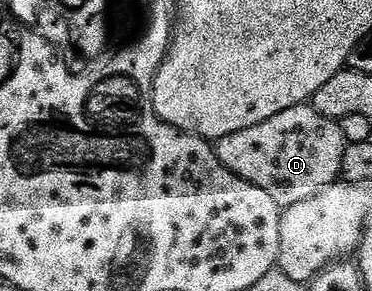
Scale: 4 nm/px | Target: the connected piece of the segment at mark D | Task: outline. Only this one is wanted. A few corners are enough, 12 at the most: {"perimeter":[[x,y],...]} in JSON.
{"perimeter":[[311,103],[214,142],[280,210],[336,184],[347,146]]}

